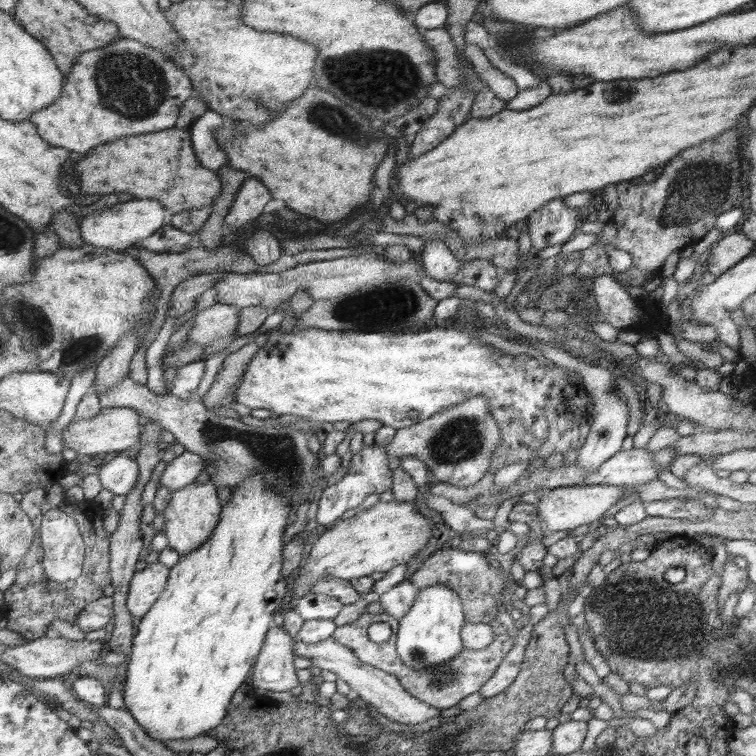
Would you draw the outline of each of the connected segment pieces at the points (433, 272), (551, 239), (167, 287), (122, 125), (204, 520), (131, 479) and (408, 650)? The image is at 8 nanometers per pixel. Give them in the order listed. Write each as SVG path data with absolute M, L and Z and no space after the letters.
M431 240L431 242L425 244L424 251L422 251L422 266L426 273L428 273L428 276L440 281L445 284L445 286L450 282L457 284L452 280L452 275L456 275L456 269L458 269L460 265L462 265L462 261L458 260L458 258L452 254L451 250L442 240Z
M557 199L533 213L528 223L532 246L540 251L549 246L564 245L572 238L576 232L576 212L562 199Z
M197 243L193 244L190 249L181 253L150 252L150 250L146 250L146 248L144 248L144 250L142 250L142 248L136 248L135 245L120 251L124 253L130 253L131 255L134 255L134 258L139 259L139 261L146 267L148 272L154 276L155 283L158 284L158 287L161 289L160 299L155 303L154 320L152 320L150 323L147 336L140 343L138 350L134 353L134 356L132 356L130 366L128 366L129 377L132 378L132 380L144 385L148 381L148 371L145 364L146 350L150 346L151 342L156 339L156 336L165 323L167 318L166 312L168 312L168 304L170 304L169 301L173 297L175 287L179 286L188 277L192 277L194 275L226 272L226 270L237 273L258 273L259 269L261 268L261 266L256 263L255 259L253 259L244 250L241 252L228 252L228 254L226 254L226 252L222 250L221 246L218 247L218 249L214 249L214 251L210 251Z
M118 37L110 45L83 53L75 68L72 68L72 72L65 75L63 96L60 96L55 104L36 112L35 116L30 116L30 121L38 127L38 133L44 142L70 150L79 156L90 154L100 145L120 140L122 137L158 133L174 127L180 104L188 100L193 93L194 86L191 78L188 78L188 75L164 53L148 47L143 42Z
M212 482L205 484L192 483L182 489L172 491L169 496L170 501L166 509L162 512L164 525L164 536L168 538L168 547L178 551L180 556L192 553L194 549L200 548L204 541L211 538L216 530L216 525L220 522L223 514L223 506L216 495L217 487Z
M132 453L115 454L106 458L100 464L98 477L103 488L113 494L128 494L139 481L139 463L135 461Z
M436 584L420 589L410 606L410 612L402 616L395 628L399 658L417 672L447 665L447 662L463 653L461 633L467 624L467 606L452 587Z

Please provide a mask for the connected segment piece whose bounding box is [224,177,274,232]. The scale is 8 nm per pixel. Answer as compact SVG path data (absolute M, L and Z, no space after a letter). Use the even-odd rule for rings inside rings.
M246 178L226 214L224 225L230 226L235 232L238 227L255 222L255 219L262 214L264 206L273 198L266 184L256 178Z

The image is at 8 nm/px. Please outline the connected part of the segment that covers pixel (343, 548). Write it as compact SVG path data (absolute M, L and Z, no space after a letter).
M377 502L372 508L357 509L356 514L340 520L333 527L312 538L307 549L307 558L302 561L300 573L292 586L291 603L310 593L312 584L332 576L346 580L370 577L374 572L388 572L396 565L408 563L414 555L428 544L432 526L413 502Z

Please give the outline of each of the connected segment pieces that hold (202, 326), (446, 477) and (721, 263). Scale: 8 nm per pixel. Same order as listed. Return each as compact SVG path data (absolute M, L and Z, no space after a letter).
M227 303L202 308L192 317L188 339L206 344L204 359L228 349L236 340L241 320L240 309Z
M480 395L472 397L471 400L464 401L460 406L452 406L452 410L444 410L444 414L437 414L424 422L418 422L402 430L397 430L395 438L388 443L389 456L414 456L434 470L431 480L433 483L448 482L453 483L458 488L474 485L484 478L488 466L492 462L492 454L503 442L500 427L496 423L494 415L488 409L488 397Z
M742 233L723 234L710 250L706 260L708 272L720 276L735 264L743 261L755 250L755 242Z

